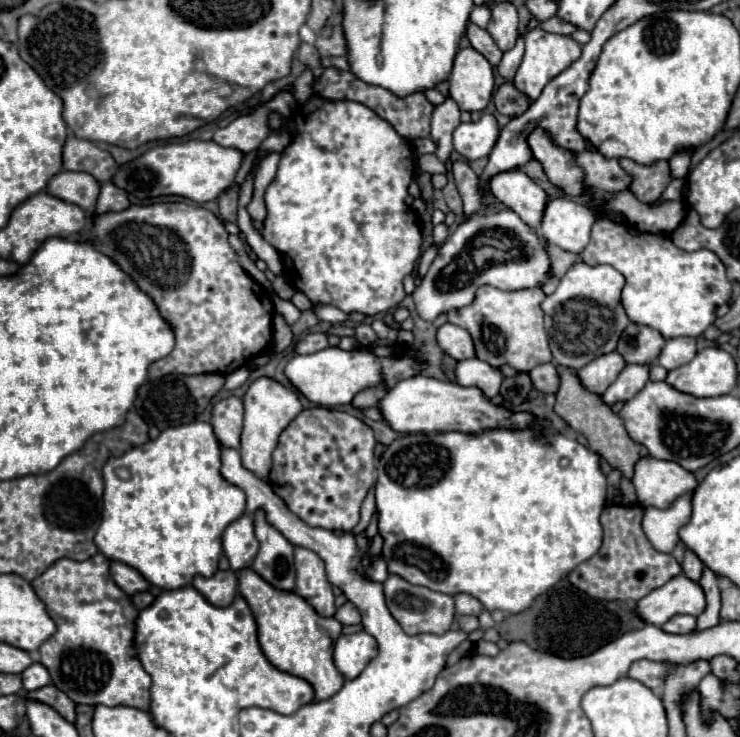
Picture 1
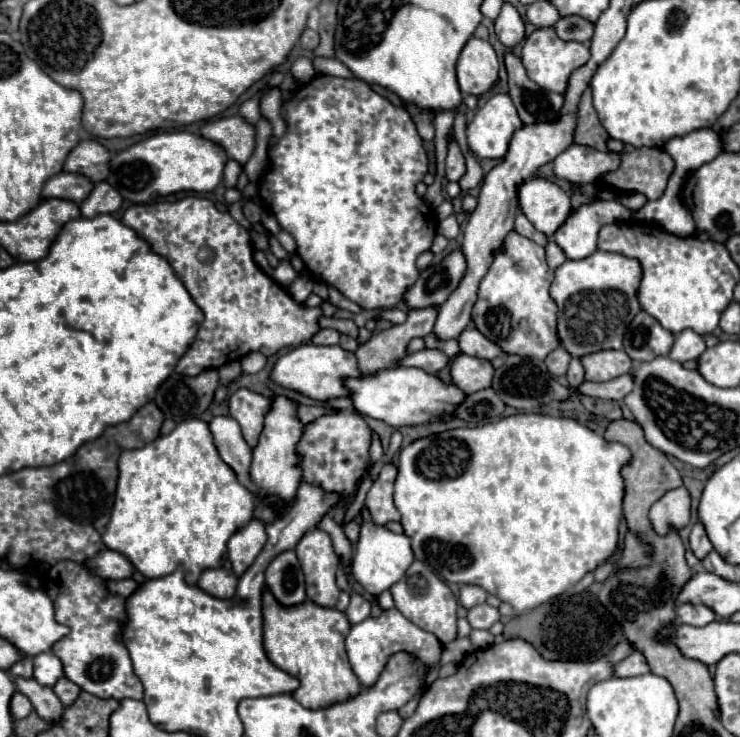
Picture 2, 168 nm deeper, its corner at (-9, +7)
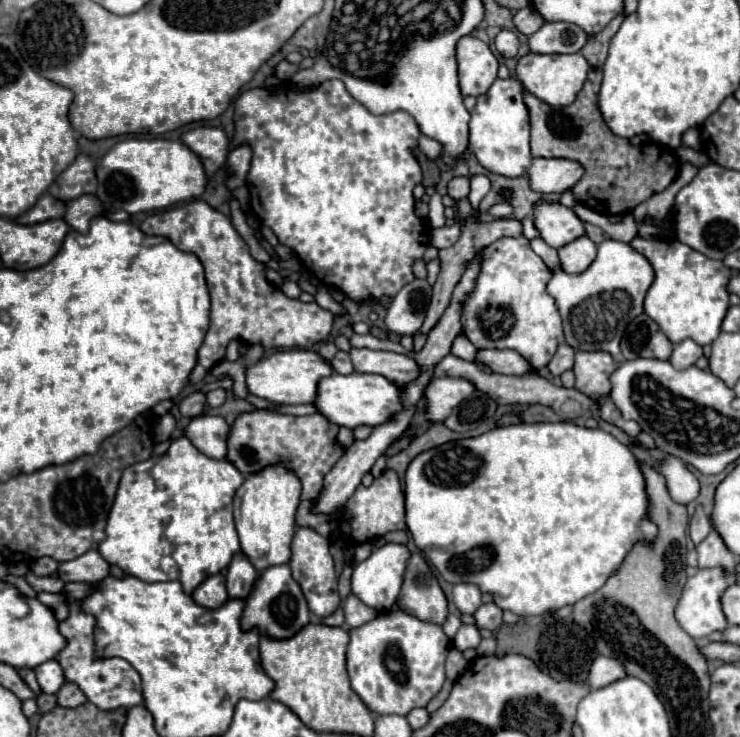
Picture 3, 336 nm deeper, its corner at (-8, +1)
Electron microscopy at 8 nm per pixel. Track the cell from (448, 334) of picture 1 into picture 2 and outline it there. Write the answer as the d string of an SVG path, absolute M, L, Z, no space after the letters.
M469 325L457 337L457 341L459 341L461 353L465 353L465 355L473 355L473 357L479 357L479 359L489 359L489 361L503 355L503 351L495 343L491 343L487 337L483 337L479 333L479 329L475 329L473 325Z

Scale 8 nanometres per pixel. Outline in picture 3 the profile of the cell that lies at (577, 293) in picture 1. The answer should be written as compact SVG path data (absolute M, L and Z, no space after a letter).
M606 239L598 245L598 255L584 273L570 275L556 269L548 281L548 295L556 301L558 313L564 321L566 343L582 351L606 351L618 359L624 329L644 311L642 303L652 281L654 269L650 261L630 243L614 239Z

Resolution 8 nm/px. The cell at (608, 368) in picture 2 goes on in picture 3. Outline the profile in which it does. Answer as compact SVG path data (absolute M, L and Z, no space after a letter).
M576 351L574 389L598 401L610 393L610 373L618 361L606 351Z

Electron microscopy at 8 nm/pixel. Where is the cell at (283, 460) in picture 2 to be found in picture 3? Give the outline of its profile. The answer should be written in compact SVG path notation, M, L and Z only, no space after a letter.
M266 467L260 473L248 475L242 487L236 491L234 523L240 539L240 551L258 573L272 565L290 561L290 541L296 529L294 515L300 503L300 491L300 479L284 467Z

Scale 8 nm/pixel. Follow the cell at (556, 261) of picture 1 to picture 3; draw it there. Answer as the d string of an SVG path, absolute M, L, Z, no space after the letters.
M458 201L456 203L456 213L458 217L462 219L462 235L460 239L448 247L448 249L442 249L438 255L440 255L440 261L442 261L442 267L440 267L440 273L438 273L438 279L436 279L436 285L434 285L434 293L432 293L432 301L430 301L430 307L428 307L428 313L426 313L426 321L420 329L420 333L428 333L436 323L438 319L442 317L442 313L446 311L446 307L450 305L450 297L452 297L452 291L456 287L456 283L460 281L464 269L468 267L468 263L476 257L476 253L480 253L484 247L488 247L490 243L498 241L500 237L514 237L514 235L520 235L522 233L522 223L516 221L516 219L494 219L494 221L478 221L472 217L472 207L470 207L470 201Z

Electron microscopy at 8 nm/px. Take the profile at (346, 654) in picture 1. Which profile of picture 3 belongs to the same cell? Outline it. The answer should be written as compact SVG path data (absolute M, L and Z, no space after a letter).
M402 609L378 613L376 619L348 631L350 643L346 651L348 675L354 693L362 703L378 713L408 715L414 707L426 707L442 689L446 675L444 663L452 641L436 623L426 623Z

